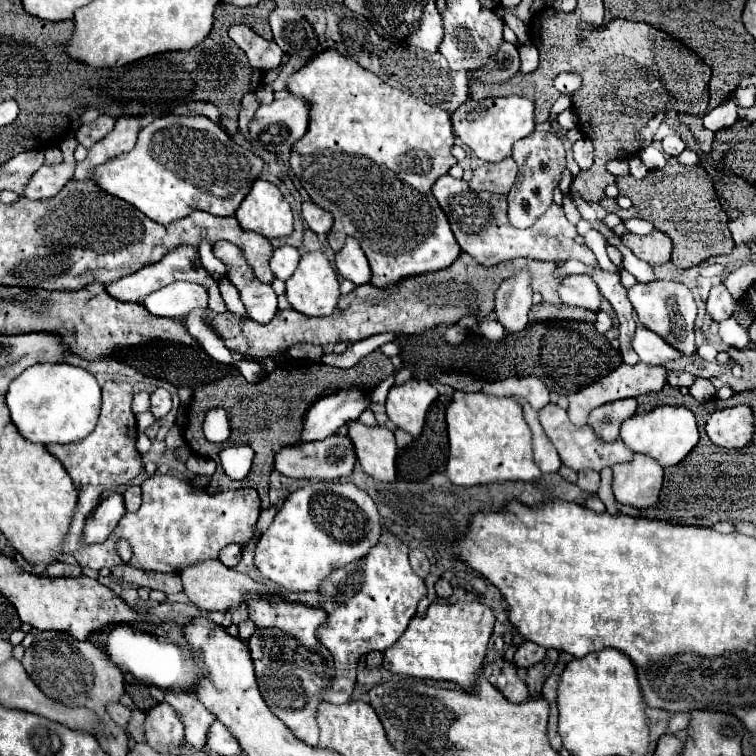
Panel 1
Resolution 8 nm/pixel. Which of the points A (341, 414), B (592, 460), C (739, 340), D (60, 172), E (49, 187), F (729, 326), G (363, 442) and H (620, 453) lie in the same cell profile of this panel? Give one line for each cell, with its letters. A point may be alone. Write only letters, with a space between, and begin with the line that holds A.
A
B H
C F
D E
G

